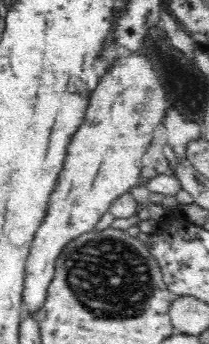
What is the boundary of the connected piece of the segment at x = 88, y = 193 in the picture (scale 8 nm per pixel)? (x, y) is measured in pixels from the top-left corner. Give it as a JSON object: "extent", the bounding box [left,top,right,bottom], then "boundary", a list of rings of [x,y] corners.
{"extent":[25,55,169,315],"boundary":[[[143,55],[117,57],[110,67],[99,71],[99,82],[91,92],[85,118],[66,146],[63,166],[49,195],[45,218],[35,233],[26,260],[25,313],[35,315],[43,304],[63,247],[70,240],[95,230],[110,204],[140,185],[141,158],[153,140],[157,124],[166,116],[169,102],[149,58]]]}

